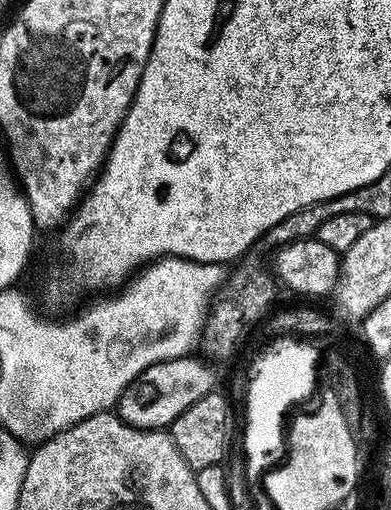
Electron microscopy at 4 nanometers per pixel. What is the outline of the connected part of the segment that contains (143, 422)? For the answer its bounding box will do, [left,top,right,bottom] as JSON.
[116,355,218,430]

